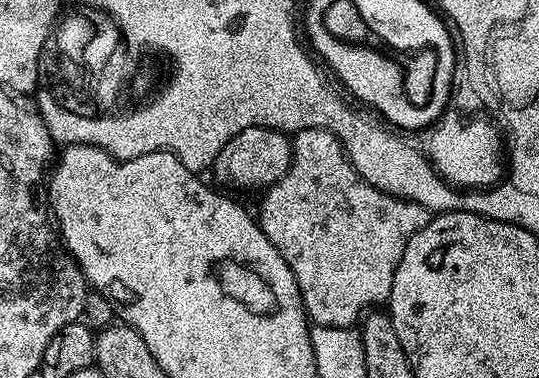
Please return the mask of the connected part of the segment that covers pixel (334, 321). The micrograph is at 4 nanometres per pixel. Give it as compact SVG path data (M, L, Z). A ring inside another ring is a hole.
M303 129L292 136L291 142L293 144L293 160L287 173L283 173L283 177L279 177L279 181L275 181L262 194L265 196L261 199L261 215L259 214L261 228L267 241L271 241L271 245L275 245L275 249L279 249L283 261L287 261L287 265L299 285L299 293L305 306L306 316L318 327L353 327L366 314L367 309L374 305L388 304L391 285L395 281L395 269L403 257L403 249L407 249L407 241L411 241L411 237L415 237L415 233L419 229L423 229L423 225L429 223L431 212L418 203L397 199L393 195L383 193L370 185L366 179L361 178L360 173L353 168L353 163L349 160L349 154L345 152L344 145L335 137L335 133L331 133L327 129Z

